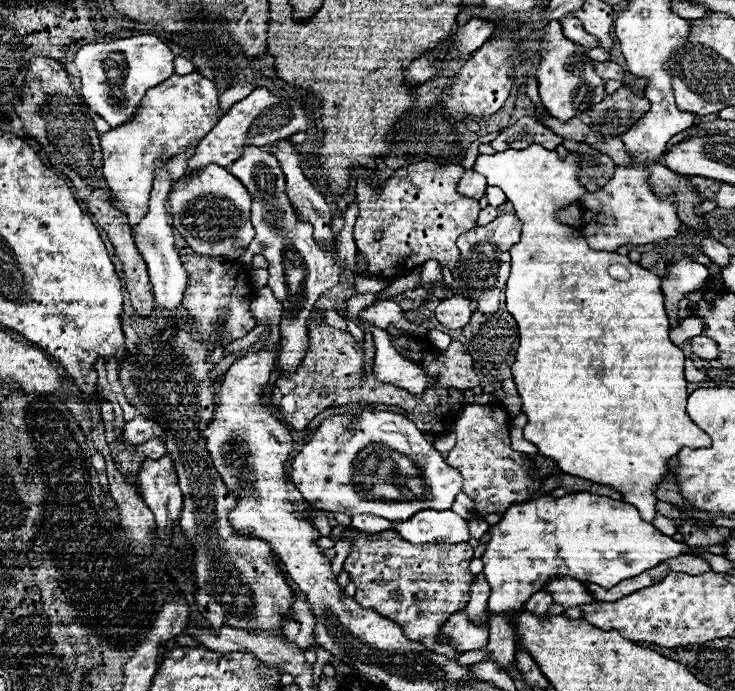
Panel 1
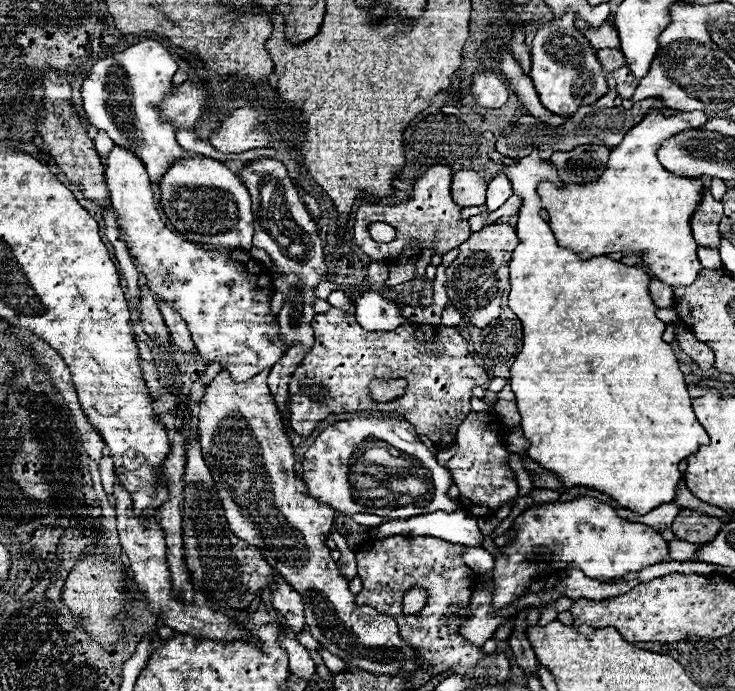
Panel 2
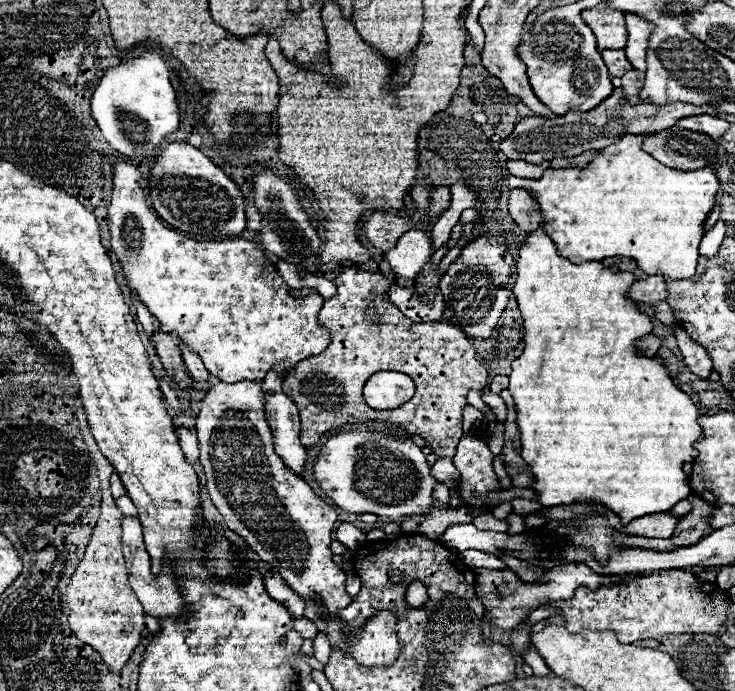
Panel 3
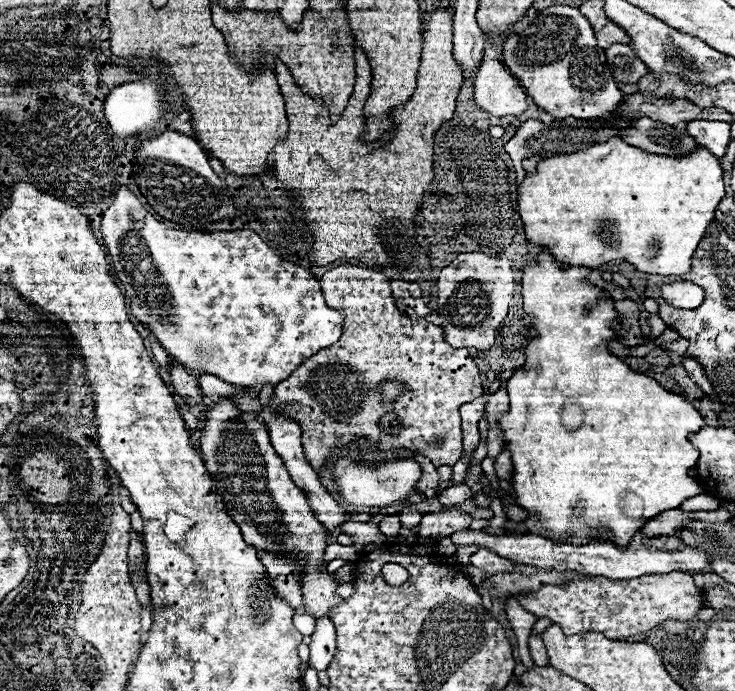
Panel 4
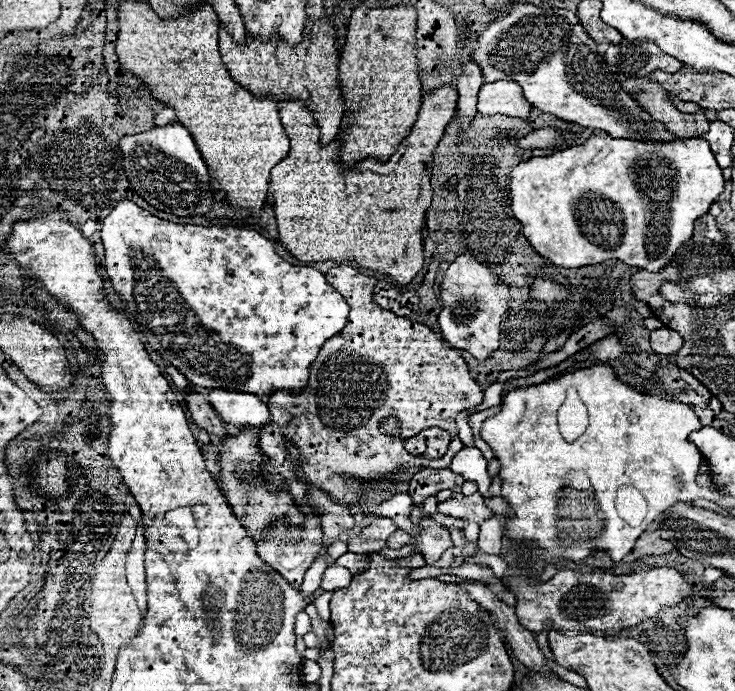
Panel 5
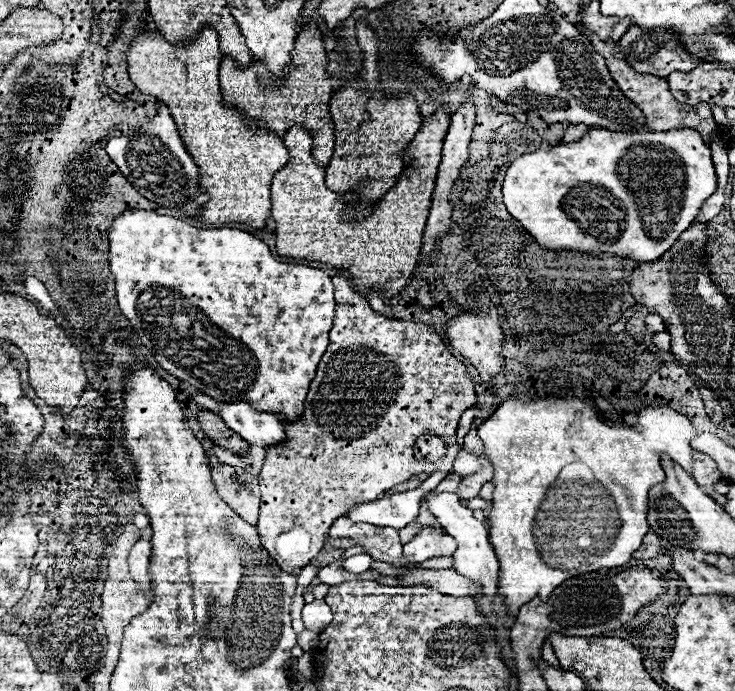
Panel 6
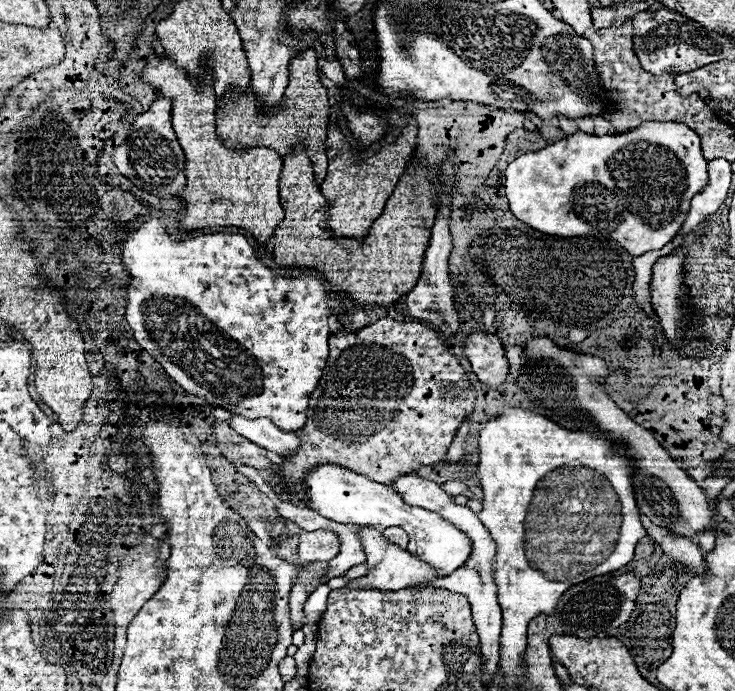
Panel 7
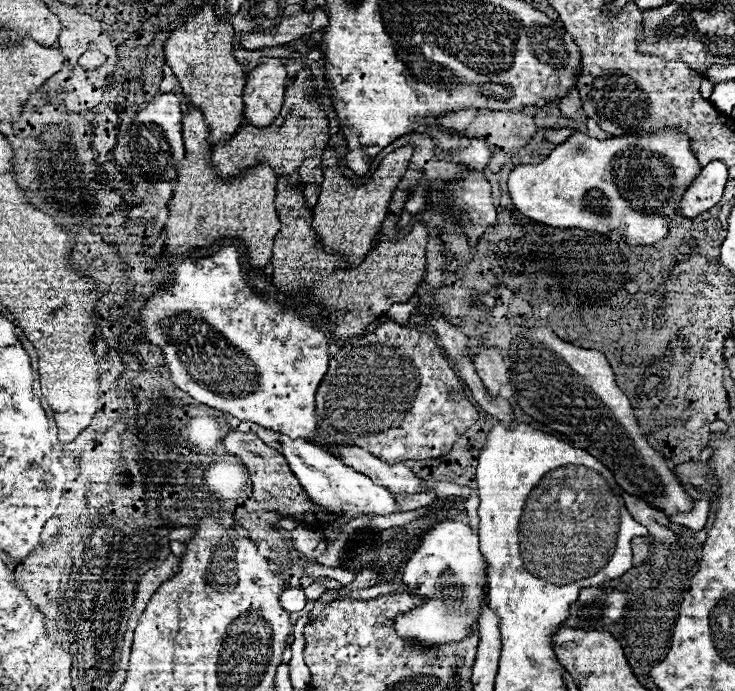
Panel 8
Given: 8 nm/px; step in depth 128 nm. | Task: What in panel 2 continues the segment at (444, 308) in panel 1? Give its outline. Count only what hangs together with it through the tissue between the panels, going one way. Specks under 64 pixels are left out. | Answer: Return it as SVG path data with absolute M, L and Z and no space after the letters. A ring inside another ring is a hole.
M448 306L448 308L442 312L442 326L458 326L460 322L462 322L460 312L456 312L452 306Z

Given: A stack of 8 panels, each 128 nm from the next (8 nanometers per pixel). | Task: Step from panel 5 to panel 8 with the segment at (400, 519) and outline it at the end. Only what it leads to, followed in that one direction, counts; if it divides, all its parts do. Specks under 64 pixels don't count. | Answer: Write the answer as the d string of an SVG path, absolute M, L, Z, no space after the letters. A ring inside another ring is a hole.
M280 434L280 444L282 444L282 454L286 456L286 460L288 460L292 472L296 474L296 478L300 480L302 488L306 488L308 496L312 496L312 500L316 500L316 504L328 508L328 512L340 514L340 518L344 518L344 516L360 518L368 512L370 512L368 516L386 516L386 514L398 512L394 496L384 486L378 486L368 476L344 466L336 458L332 458L326 450L322 450L306 440L292 440L284 434ZM466 522L434 524L424 532L420 546L410 556L402 572L402 584L408 586L406 592L426 600L418 608L394 618L396 634L428 648L440 648L468 638L478 630L480 606L488 586L488 562L478 550L478 534Z

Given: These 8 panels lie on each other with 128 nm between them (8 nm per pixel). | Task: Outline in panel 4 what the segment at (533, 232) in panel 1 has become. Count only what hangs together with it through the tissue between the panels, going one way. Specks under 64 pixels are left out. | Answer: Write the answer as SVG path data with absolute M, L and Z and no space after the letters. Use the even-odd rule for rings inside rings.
M548 248L542 250L536 264L524 266L524 310L534 316L538 336L526 348L526 370L516 370L506 384L510 410L498 418L498 426L514 464L512 490L516 492L516 502L528 512L528 518L524 520L528 532L554 542L588 544L602 534L600 528L608 528L616 538L616 546L628 546L632 536L644 526L640 522L678 508L692 496L704 494L704 488L688 476L688 470L696 466L700 456L690 444L688 434L698 432L704 426L704 420L690 402L678 394L666 392L656 380L630 370L622 360L608 352L606 342L618 340L616 330L612 328L618 312L612 302L602 298L600 288L588 284L588 274L590 270L584 266L562 270ZM586 306L592 306L592 310L586 312ZM568 398L584 404L584 434L566 434L560 422L562 406ZM626 490L636 492L644 500L644 516L640 520L624 516L618 506L618 498Z

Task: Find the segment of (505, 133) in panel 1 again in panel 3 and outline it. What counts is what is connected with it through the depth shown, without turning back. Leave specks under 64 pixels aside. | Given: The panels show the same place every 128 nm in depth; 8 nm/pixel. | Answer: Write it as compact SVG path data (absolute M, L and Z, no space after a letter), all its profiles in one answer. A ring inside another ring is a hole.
M616 88L612 96L608 96L600 106L596 106L590 112L568 112L566 116L556 116L552 120L532 116L524 118L522 122L516 124L514 132L500 144L500 150L510 158L510 160L526 160L532 164L540 164L544 160L554 160L554 158L572 158L588 150L602 150L604 146L614 144L618 138L624 134L648 134L648 132L660 132L664 128L670 128L678 124L680 118L688 116L698 116L698 114L710 114L718 116L716 110L708 104L704 106L694 106L694 104L684 104L684 102L668 102L662 106L656 104L636 104L630 106L624 100L626 94L622 88Z

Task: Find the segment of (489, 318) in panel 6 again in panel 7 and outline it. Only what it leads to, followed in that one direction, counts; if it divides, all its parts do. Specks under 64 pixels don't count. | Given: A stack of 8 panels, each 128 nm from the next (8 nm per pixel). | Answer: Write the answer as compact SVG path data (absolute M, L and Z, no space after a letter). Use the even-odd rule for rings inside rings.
M482 332L470 334L464 344L464 354L472 364L472 372L482 384L490 388L504 384L508 376L508 362L504 358L504 348L496 336Z

